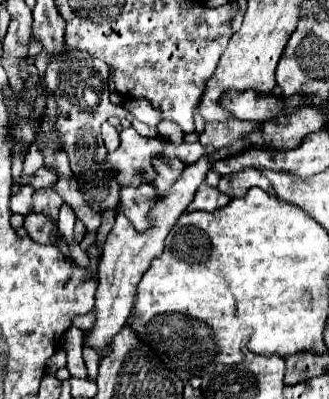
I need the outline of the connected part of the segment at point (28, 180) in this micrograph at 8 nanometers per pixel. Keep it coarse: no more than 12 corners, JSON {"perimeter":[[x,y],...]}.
{"perimeter":[[45,168],[31,176],[21,172],[17,184],[31,188],[53,186],[55,176]]}

